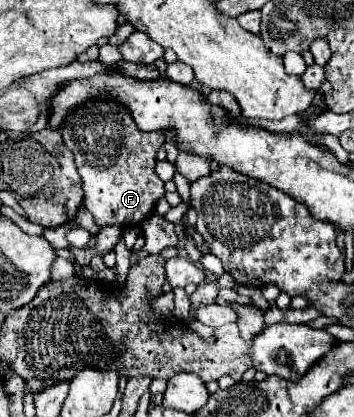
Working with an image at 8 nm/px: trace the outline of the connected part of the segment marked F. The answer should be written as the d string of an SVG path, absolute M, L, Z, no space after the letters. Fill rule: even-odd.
M93 98L91 102L85 100L81 106L77 106L77 110L69 112L61 126L61 136L65 140L65 146L73 152L75 166L83 180L83 206L95 216L95 222L99 226L127 226L131 222L137 226L153 214L157 200L165 196L165 184L155 174L157 150L165 142L163 132L137 130L129 108L121 106L115 98Z

